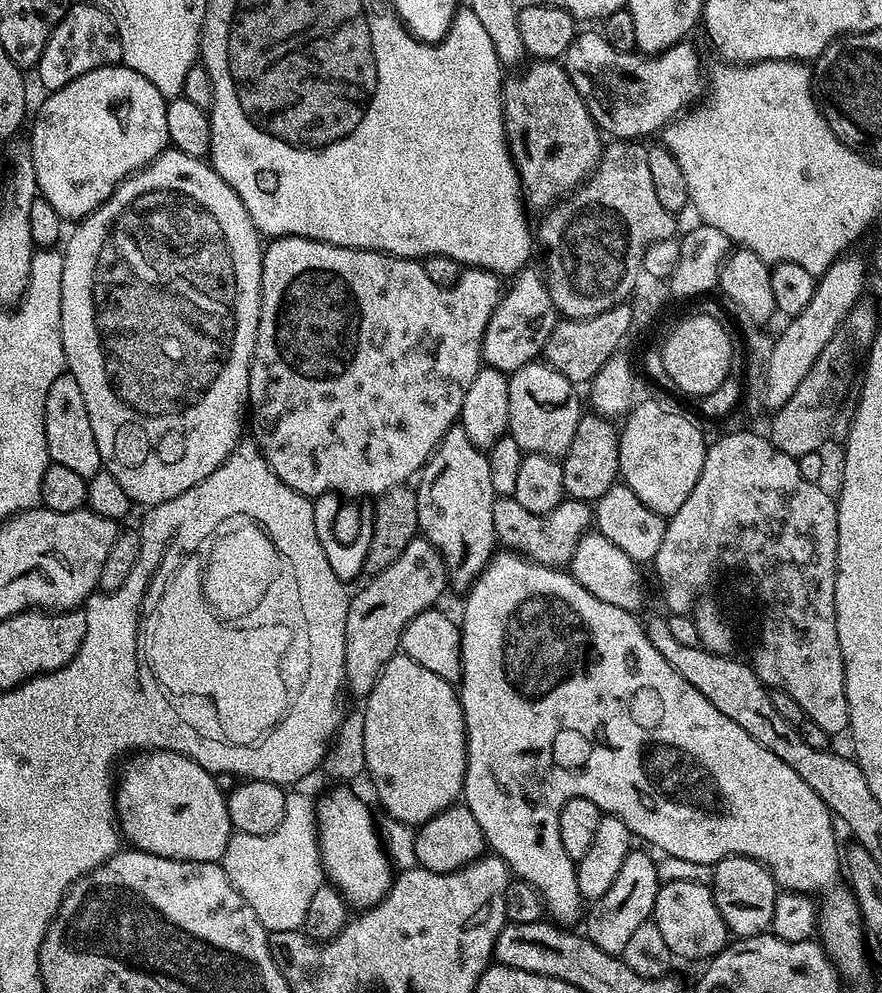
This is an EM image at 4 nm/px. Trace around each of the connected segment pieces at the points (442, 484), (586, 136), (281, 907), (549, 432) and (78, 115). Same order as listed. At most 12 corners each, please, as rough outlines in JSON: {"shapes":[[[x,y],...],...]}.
{"shapes":[[[453,426],[418,473],[419,535],[460,594],[498,548],[487,455]],[[563,63],[504,82],[529,209],[580,187],[606,147]],[[313,805],[236,832],[222,867],[269,932],[325,883]],[[543,362],[508,376],[507,435],[521,452],[563,457],[582,415]],[[123,66],[43,97],[39,195],[79,222],[169,147],[168,100]]]}

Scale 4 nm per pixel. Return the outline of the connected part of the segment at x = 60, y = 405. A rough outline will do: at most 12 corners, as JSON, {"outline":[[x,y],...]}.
{"outline":[[70,374],[46,398],[48,458],[86,481],[102,471],[86,398]]}

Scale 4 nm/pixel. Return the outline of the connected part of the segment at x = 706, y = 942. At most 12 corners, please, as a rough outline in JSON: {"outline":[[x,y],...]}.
{"outline":[[659,885],[673,957],[707,961],[730,933],[709,885]]}

